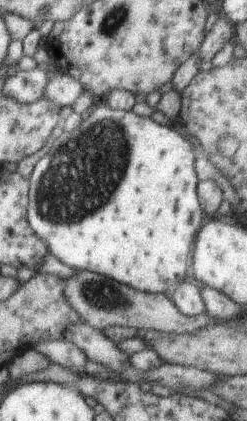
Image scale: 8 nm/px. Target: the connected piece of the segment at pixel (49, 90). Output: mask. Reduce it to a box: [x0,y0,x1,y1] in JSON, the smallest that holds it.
[44,69,84,107]

